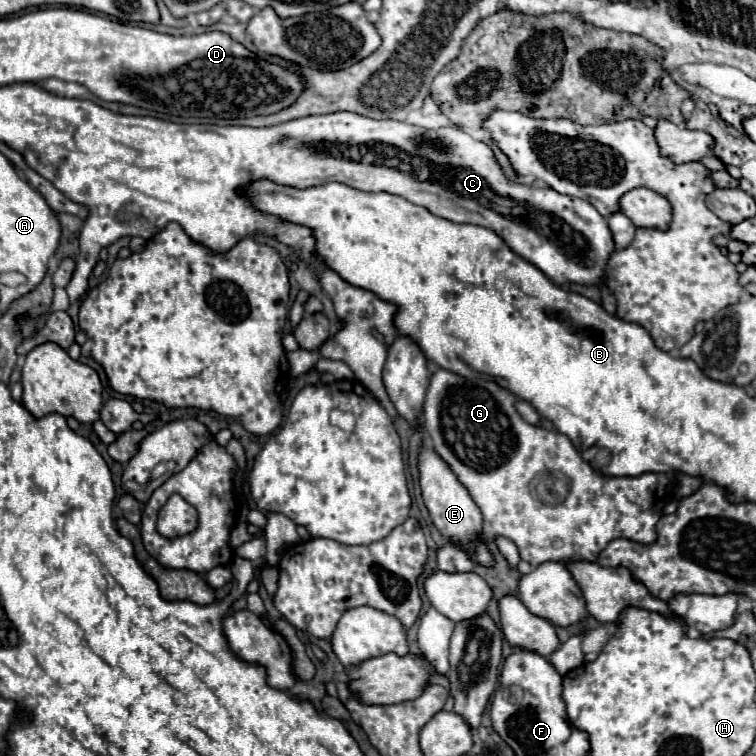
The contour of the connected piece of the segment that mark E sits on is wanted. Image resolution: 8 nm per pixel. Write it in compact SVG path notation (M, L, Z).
M426 444L418 452L418 472L420 472L422 498L424 498L424 504L430 512L434 526L442 532L444 538L454 540L456 544L466 544L468 536L476 536L482 530L482 512L474 504L466 486L462 486L458 476L440 458L440 454L432 446L426 446Z

